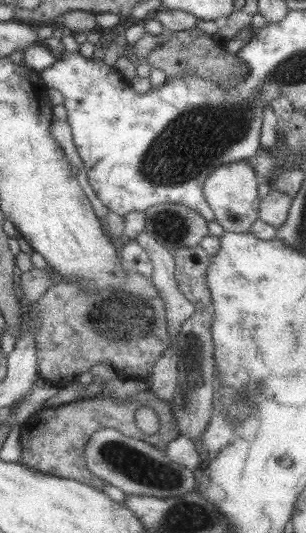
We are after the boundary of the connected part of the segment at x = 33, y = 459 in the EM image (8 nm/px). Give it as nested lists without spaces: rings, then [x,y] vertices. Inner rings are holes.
[[[148,388],[122,401],[116,399],[111,391],[105,390],[99,395],[80,398],[80,402],[74,400],[64,403],[64,408],[49,404],[22,425],[22,443],[25,449],[21,462],[40,472],[60,478],[82,480],[82,483],[100,489],[106,482],[94,476],[87,469],[86,461],[83,459],[83,446],[92,438],[92,434],[102,428],[110,428],[120,432],[122,436],[150,443],[154,448],[164,451],[167,443],[178,436],[177,422],[173,413],[170,404],[160,400]],[[140,406],[148,406],[158,417],[159,428],[156,434],[145,435],[136,427],[134,412]]]

